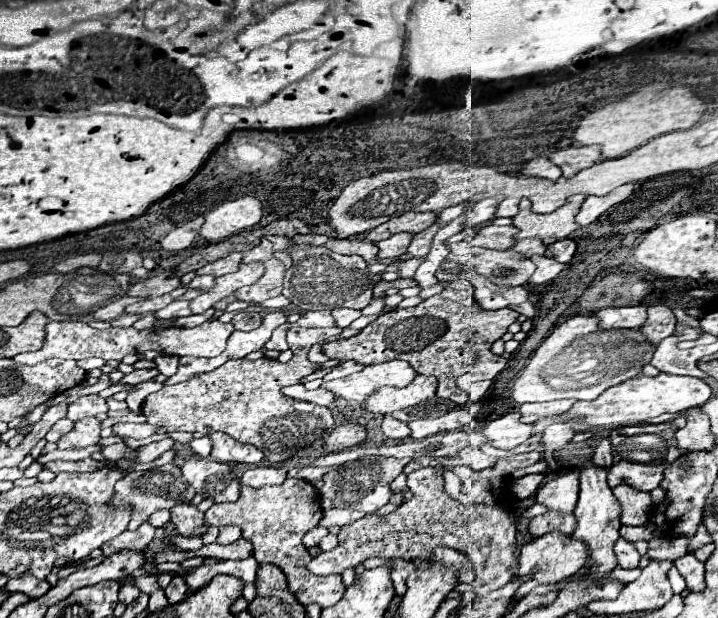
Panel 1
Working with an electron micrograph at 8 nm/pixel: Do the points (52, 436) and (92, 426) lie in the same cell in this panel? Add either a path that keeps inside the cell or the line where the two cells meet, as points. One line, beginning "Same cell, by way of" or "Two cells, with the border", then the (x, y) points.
Two cells, with the border (57, 444), (59, 442), (59, 439), (61, 439), (63, 435), (66, 435), (67, 433), (70, 433), (73, 430), (75, 422)

